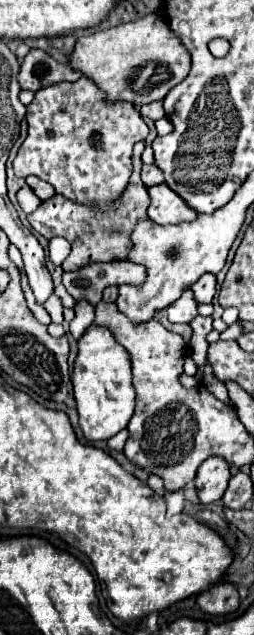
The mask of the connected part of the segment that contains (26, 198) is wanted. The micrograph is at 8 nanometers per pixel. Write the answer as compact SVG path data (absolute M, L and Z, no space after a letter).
M24 186L24 188L18 192L18 204L20 204L20 208L22 208L26 214L30 214L30 212L34 212L34 210L40 206L40 200L36 198L36 194L32 194L32 188Z

